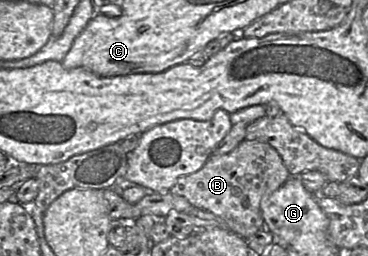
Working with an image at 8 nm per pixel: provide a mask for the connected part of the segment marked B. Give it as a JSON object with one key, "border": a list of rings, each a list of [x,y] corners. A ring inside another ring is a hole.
{"border":[[[243,140],[236,148],[223,155],[211,155],[205,165],[198,171],[180,177],[170,192],[184,197],[194,207],[206,210],[225,221],[228,230],[248,239],[264,226],[261,212],[261,200],[279,187],[290,177],[280,154],[270,144],[255,140]]]}

